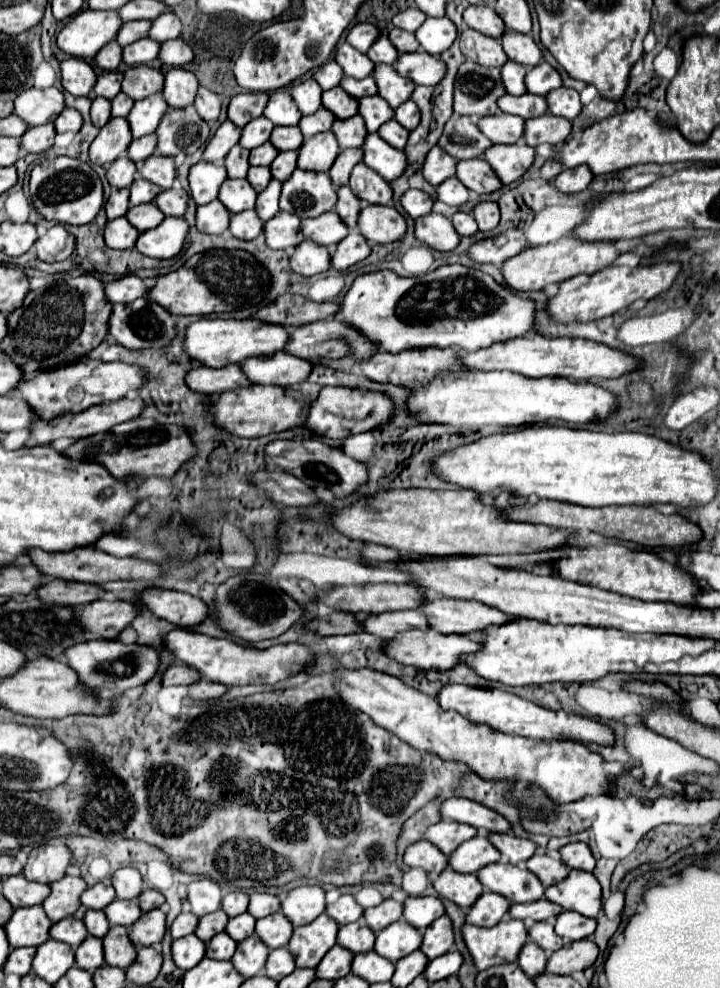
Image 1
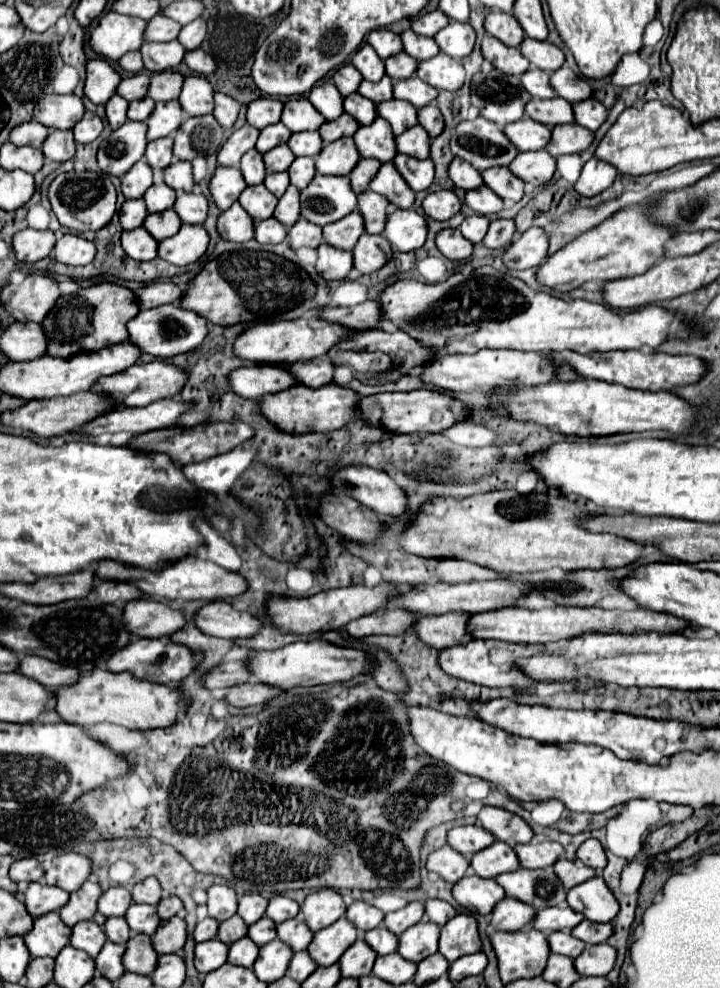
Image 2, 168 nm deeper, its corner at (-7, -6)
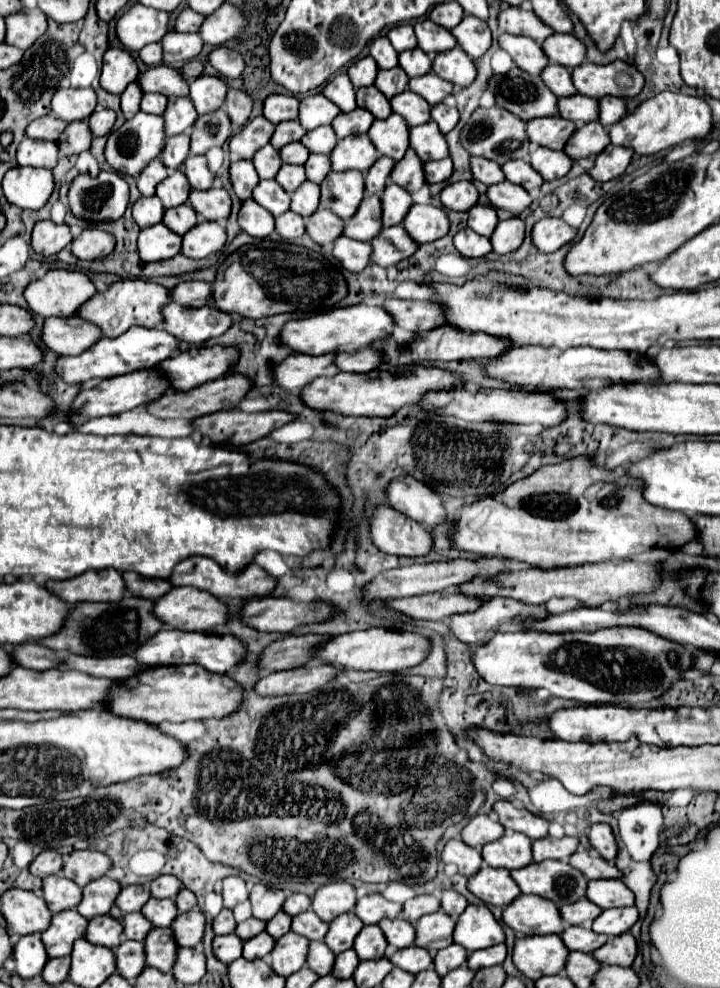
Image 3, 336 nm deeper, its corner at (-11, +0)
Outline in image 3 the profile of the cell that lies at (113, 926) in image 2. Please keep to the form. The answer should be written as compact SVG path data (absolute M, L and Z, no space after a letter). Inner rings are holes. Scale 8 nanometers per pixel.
M127 913L123 919L123 927L125 927L125 937L127 939L135 939L135 941L143 941L147 937L147 933L153 929L153 925L143 919L141 913Z

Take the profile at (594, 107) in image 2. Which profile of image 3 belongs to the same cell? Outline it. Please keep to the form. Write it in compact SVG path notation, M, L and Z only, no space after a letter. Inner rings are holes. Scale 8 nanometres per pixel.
M603 97L603 99L599 99L599 105L601 105L599 123L603 123L605 127L617 123L627 113L625 99L619 99L619 97Z

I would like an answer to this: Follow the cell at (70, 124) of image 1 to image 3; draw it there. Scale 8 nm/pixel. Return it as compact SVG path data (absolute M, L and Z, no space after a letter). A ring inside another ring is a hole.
M95 109L91 113L91 117L89 117L89 127L91 127L91 131L93 131L95 137L109 135L115 119L117 119L115 111L111 111L111 109Z

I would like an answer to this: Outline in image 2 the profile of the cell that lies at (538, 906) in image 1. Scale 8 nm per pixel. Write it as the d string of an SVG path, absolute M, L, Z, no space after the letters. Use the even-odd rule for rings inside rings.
M547 907L535 913L533 927L543 933L553 933L561 929L573 929L581 921L583 917L579 917L579 913L573 913L569 907Z

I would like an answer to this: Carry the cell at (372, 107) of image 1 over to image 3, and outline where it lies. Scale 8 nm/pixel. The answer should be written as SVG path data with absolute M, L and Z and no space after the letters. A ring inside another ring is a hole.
M403 91L403 93L395 95L391 99L391 107L393 107L393 113L399 113L407 119L409 127L431 121L431 107L427 105L427 101L421 95L417 95L413 91Z

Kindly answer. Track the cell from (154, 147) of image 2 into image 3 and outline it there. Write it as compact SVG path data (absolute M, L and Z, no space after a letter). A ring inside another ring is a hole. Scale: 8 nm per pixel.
M185 133L169 137L167 147L163 149L163 155L161 155L165 167L179 169L185 163L185 159L189 157L189 145L191 145L191 139Z

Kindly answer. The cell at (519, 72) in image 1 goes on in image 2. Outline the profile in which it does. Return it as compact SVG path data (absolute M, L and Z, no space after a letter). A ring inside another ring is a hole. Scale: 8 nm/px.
M529 67L521 75L521 85L527 89L527 93L531 93L531 97L539 97L539 99L555 97L555 91L549 87L549 73L543 73L541 69Z

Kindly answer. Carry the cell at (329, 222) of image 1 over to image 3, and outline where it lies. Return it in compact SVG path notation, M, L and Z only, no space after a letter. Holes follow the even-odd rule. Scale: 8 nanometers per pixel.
M379 195L365 197L359 211L347 221L345 235L357 241L373 241L383 229L381 213L383 213L381 197Z

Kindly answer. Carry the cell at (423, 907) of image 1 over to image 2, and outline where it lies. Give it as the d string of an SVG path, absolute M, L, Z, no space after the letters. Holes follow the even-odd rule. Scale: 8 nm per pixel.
M427 899L425 901L425 917L435 925L445 925L451 917L455 917L455 909L441 899Z

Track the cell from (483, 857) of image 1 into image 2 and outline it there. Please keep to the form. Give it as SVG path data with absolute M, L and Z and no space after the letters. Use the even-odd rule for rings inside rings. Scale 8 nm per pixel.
M495 841L493 845L485 847L483 851L477 851L471 857L471 869L479 877L497 877L507 871L515 871L519 867L519 861L515 857L513 847L509 847L503 841Z

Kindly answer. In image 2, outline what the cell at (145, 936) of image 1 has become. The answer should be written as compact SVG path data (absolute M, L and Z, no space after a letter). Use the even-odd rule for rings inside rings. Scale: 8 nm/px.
M171 917L157 927L157 931L151 935L151 943L159 955L177 953L181 951L185 937L187 937L185 921L181 917Z

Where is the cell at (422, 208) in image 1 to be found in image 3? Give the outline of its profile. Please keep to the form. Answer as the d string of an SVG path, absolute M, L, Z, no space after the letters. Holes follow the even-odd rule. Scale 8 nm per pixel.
M459 181L459 183L451 183L441 191L441 203L447 209L453 211L469 211L473 205L477 205L479 199L479 191L475 189L475 185L471 181Z

